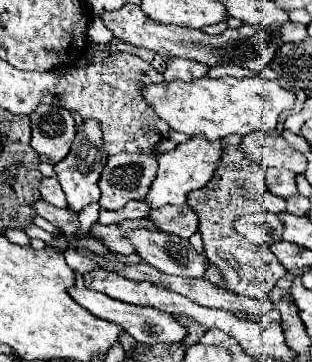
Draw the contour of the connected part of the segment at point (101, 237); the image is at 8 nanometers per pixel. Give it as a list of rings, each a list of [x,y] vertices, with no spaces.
[[[142,219],[142,221],[122,221],[118,225],[102,225],[102,223],[94,223],[92,225],[92,235],[102,243],[106,245],[110,251],[116,251],[116,253],[122,253],[122,255],[132,255],[134,253],[134,247],[130,243],[126,243],[124,239],[124,231],[126,229],[136,229],[136,227],[148,227],[148,229],[156,229],[148,219]]]

